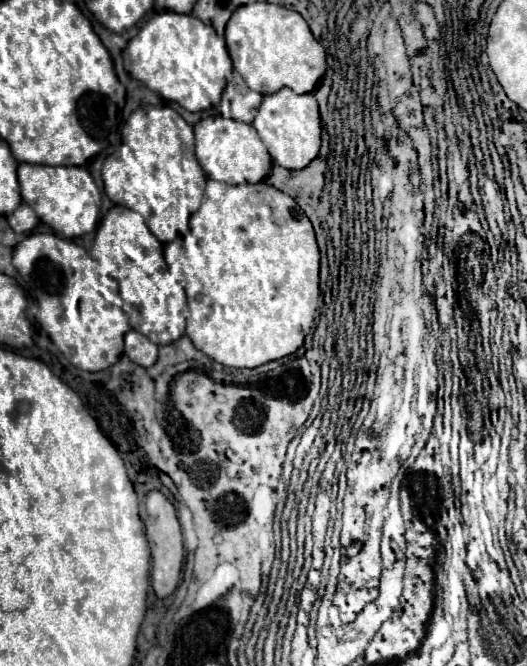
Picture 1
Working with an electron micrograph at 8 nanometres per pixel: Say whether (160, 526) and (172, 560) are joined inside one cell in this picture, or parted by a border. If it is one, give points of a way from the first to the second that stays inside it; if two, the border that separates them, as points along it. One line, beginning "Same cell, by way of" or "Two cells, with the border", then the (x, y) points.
Same cell, by way of (165, 543)

